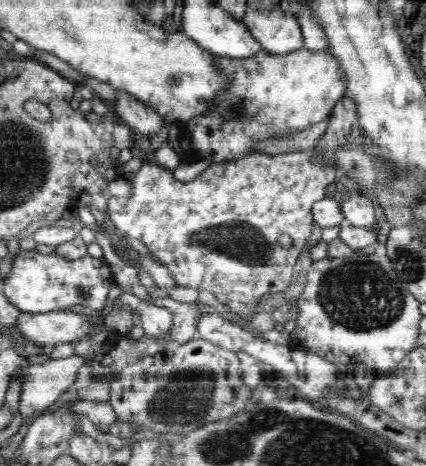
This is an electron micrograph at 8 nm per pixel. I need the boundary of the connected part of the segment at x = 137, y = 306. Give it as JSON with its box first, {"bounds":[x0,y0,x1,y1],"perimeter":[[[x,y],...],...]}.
{"bounds":[119,292,173,338],"perimeter":[[[123,292],[119,299],[124,306],[133,309],[137,322],[142,325],[146,336],[165,338],[171,330],[173,315],[170,310],[150,304],[131,292]]]}

